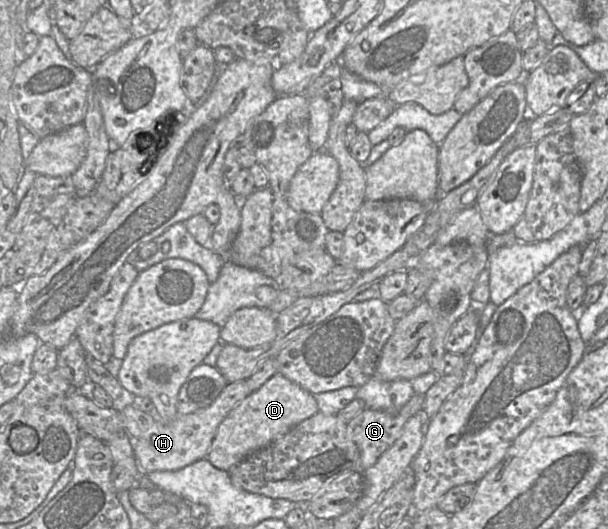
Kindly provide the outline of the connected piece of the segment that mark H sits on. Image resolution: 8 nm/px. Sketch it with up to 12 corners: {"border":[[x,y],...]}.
{"border":[[227,383],[207,407],[168,423],[117,404],[145,474],[207,458],[218,426],[247,395]]}

